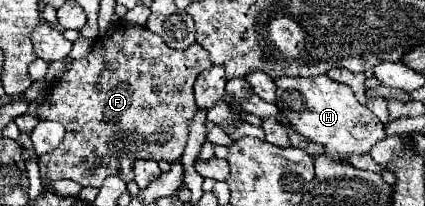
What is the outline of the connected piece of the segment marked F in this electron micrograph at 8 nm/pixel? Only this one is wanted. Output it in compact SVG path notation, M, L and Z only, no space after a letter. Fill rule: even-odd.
M116 23L106 35L98 35L94 39L94 47L84 59L74 61L70 69L60 79L56 79L46 101L36 111L40 121L58 121L66 129L62 143L54 151L40 157L40 177L50 183L58 179L72 179L80 185L100 189L102 181L110 175L118 175L126 183L134 181L132 163L136 159L154 159L168 163L178 161L188 141L190 121L198 109L192 85L196 77L210 65L212 63L206 51L198 43L192 43L188 49L176 51L146 27Z

